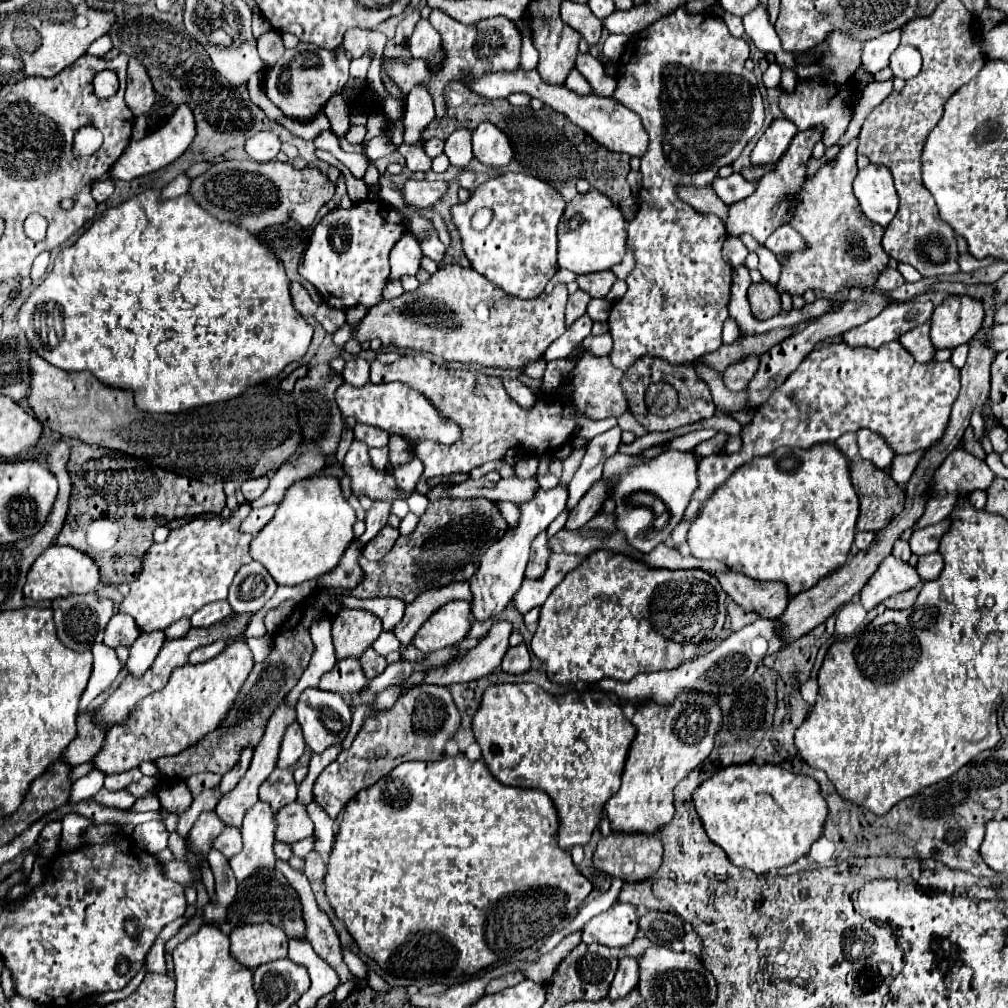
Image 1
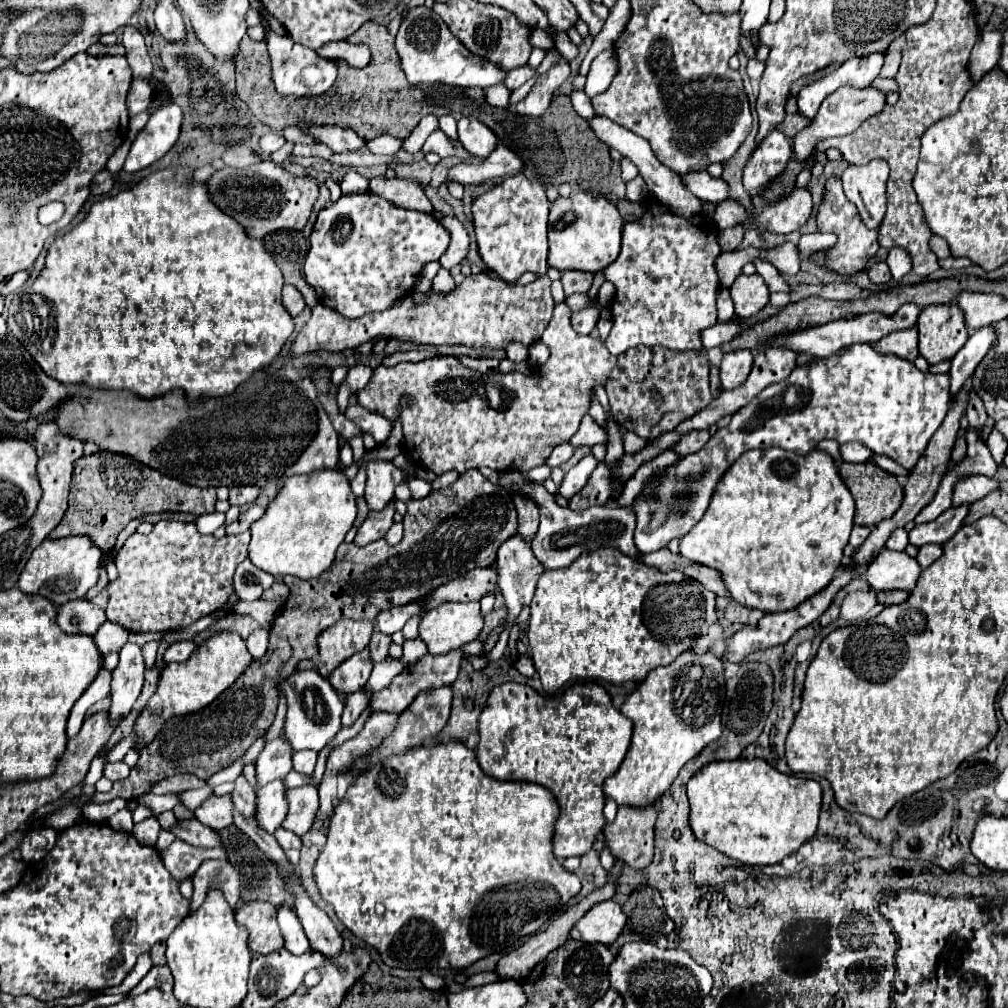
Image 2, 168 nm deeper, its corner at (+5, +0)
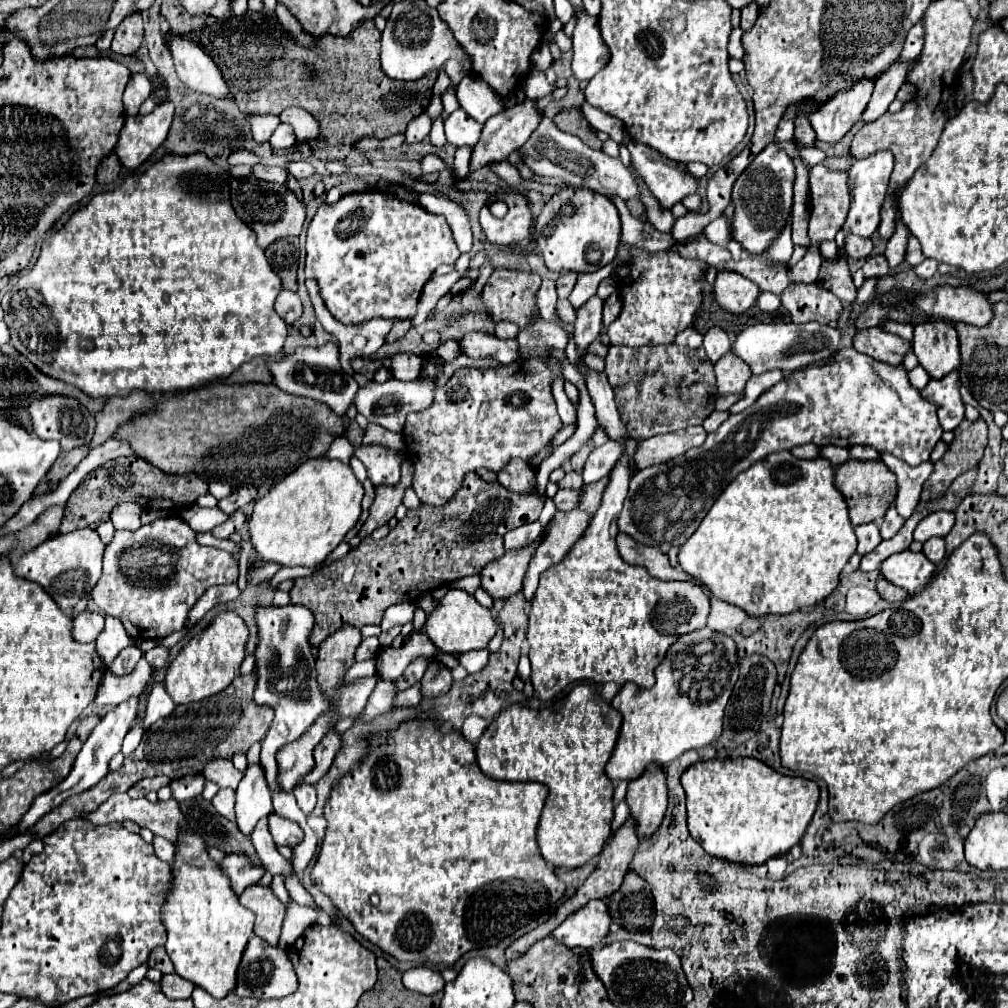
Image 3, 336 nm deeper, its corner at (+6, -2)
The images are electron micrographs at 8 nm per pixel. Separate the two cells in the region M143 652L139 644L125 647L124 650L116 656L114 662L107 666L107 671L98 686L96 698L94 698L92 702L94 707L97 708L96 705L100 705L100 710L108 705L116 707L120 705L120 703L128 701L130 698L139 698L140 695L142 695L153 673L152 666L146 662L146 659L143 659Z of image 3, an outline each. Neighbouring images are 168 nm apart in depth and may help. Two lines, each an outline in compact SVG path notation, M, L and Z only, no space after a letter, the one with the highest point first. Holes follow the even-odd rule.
M139 644L125 647L124 650L116 656L114 662L107 666L107 670L110 670L111 673L118 676L128 675L132 673L136 663L143 658L143 652Z
M143 658L136 663L132 673L128 675L118 676L107 670L92 704L96 708L96 705L100 705L102 710L108 705L116 707L130 698L139 698L151 680L152 673L152 666Z

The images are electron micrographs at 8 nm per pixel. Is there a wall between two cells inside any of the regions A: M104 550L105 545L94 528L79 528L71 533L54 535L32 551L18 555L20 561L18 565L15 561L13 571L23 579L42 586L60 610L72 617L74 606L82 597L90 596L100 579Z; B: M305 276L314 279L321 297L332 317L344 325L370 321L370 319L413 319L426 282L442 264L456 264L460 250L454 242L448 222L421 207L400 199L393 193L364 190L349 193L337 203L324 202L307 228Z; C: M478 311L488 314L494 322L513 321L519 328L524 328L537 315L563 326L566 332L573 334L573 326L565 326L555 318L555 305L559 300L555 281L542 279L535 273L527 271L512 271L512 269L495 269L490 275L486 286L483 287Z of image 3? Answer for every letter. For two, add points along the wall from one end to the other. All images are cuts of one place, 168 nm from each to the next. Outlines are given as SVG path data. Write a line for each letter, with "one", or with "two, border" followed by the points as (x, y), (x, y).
A: one
B: one
C: two, border (542, 279), (535, 294), (538, 314)

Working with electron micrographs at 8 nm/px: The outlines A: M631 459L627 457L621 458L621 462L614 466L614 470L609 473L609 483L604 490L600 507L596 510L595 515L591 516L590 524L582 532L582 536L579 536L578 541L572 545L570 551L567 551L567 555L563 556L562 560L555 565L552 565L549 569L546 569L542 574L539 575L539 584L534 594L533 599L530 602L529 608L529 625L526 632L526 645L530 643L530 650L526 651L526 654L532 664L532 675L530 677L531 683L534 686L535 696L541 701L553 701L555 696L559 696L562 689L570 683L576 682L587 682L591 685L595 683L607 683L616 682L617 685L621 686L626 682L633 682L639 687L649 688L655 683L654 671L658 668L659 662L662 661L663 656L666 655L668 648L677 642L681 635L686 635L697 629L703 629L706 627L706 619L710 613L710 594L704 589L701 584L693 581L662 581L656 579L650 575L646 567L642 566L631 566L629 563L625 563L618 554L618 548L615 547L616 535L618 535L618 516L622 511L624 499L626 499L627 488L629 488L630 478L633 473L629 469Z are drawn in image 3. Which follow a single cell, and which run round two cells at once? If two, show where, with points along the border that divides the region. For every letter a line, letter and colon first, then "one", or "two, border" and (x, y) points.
A: one

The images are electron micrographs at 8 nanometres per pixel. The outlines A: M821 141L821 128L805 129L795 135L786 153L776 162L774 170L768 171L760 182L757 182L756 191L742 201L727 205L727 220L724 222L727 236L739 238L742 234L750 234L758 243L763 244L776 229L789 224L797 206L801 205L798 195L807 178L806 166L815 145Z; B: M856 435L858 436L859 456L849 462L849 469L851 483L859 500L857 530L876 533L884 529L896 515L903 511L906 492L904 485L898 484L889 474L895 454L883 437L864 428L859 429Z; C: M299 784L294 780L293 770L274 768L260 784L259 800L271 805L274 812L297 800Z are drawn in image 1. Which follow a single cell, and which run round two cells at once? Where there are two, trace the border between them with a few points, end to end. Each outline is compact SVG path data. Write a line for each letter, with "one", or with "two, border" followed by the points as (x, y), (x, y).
A: one
B: two, border (858, 457), (869, 460), (877, 468), (888, 472)
C: one

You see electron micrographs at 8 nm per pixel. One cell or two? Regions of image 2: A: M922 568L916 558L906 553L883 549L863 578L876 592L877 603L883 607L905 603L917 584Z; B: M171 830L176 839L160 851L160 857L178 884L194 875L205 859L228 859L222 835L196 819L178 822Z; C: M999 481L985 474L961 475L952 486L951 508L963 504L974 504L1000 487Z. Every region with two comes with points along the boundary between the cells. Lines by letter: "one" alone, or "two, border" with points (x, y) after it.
A: two, border (876, 592), (891, 589), (904, 589), (909, 592)
B: two, border (176, 838), (181, 838), (189, 845), (204, 849), (218, 846), (223, 848)
C: one

